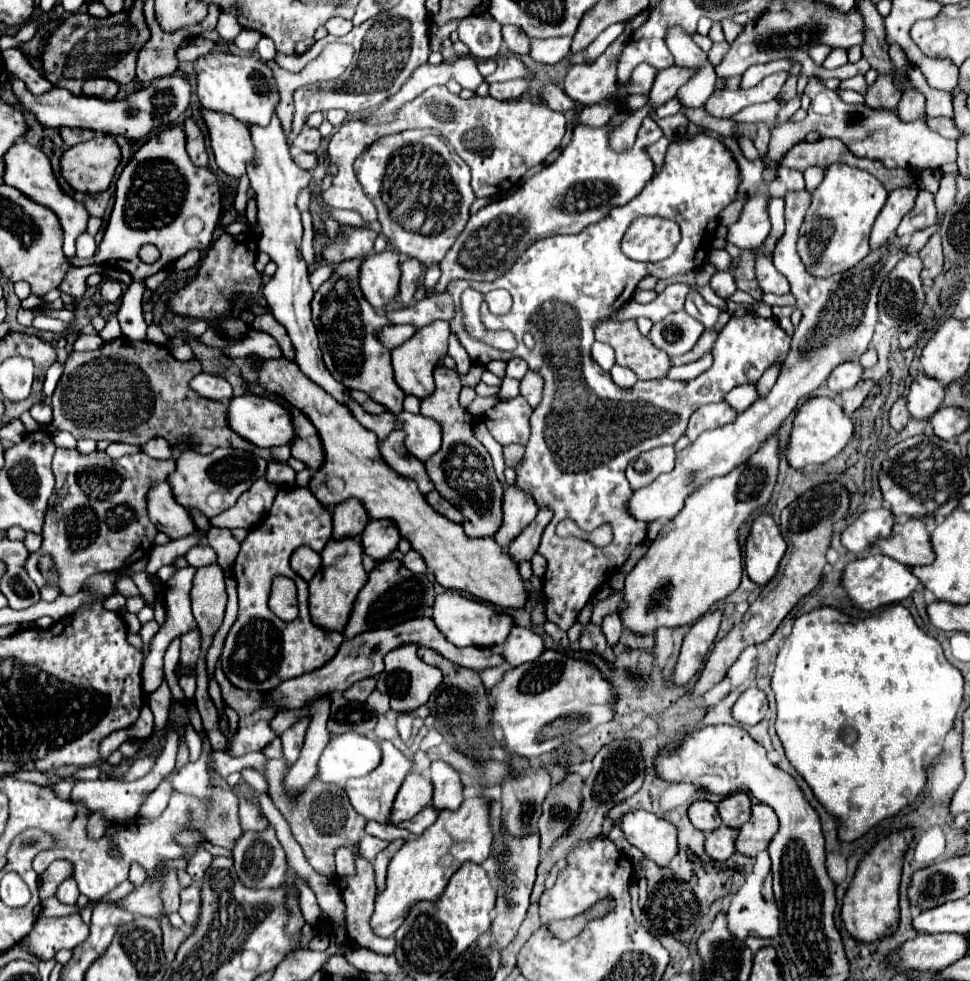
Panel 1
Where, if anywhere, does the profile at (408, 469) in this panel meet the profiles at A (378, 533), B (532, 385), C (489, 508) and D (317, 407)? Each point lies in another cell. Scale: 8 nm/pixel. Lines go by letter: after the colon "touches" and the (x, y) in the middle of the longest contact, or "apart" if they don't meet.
A: apart
B: apart
C: touches (428, 475)
D: touches (397, 471)

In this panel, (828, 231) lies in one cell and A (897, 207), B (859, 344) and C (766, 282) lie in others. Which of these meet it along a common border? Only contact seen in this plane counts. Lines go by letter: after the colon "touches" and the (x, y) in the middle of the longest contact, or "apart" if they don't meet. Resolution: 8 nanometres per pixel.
A: touches (874, 221)
B: touches (801, 258)
C: apart

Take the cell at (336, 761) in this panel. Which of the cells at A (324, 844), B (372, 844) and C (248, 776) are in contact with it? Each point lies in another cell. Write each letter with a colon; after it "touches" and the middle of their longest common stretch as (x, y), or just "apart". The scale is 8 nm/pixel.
A: touches (327, 782)
B: apart
C: apart

